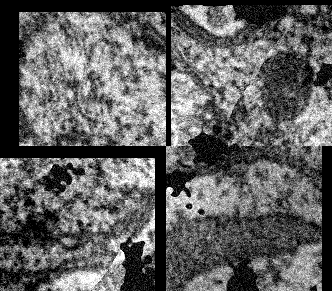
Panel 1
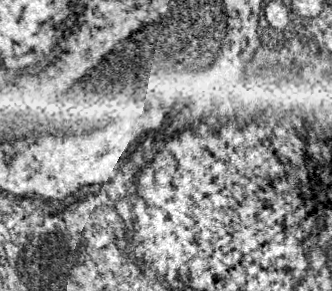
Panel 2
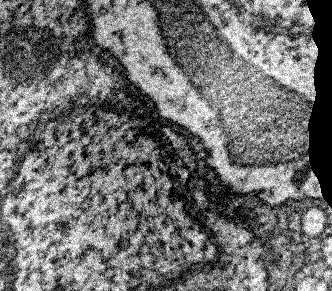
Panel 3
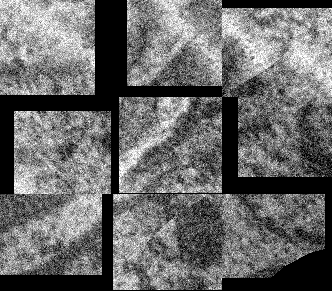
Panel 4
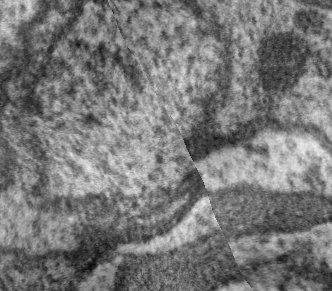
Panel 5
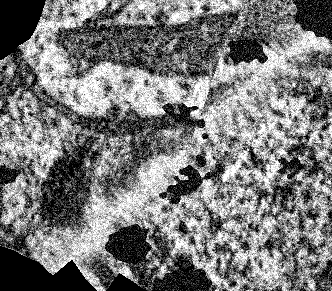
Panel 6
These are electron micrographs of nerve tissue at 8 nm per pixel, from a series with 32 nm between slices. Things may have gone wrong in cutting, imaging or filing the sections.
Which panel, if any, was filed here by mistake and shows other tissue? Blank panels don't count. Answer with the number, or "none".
none

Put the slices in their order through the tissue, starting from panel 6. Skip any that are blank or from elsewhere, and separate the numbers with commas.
6, 1, 4, 5, 3, 2

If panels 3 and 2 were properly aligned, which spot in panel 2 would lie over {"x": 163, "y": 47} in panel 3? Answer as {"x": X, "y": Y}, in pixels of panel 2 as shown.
{"x": 83, "y": 134}

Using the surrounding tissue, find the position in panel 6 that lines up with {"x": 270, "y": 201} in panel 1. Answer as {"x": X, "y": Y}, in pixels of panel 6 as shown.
{"x": 86, "y": 75}

